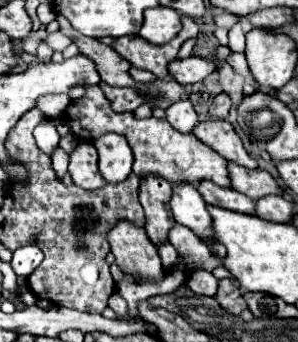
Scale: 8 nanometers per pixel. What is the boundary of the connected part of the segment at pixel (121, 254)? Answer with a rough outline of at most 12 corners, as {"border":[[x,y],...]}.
{"border":[[120,221],[110,247],[136,283],[164,279],[158,249],[142,227]]}

